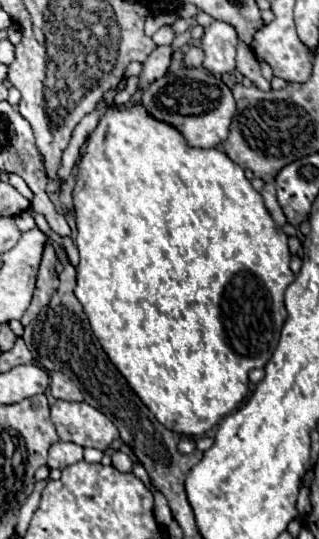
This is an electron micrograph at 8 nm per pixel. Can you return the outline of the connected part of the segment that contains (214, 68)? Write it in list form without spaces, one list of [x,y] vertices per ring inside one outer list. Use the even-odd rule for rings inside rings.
[[[212,22],[204,36],[200,38],[200,48],[204,52],[202,68],[212,74],[226,74],[236,68],[236,46],[238,46],[236,30],[226,22]]]

